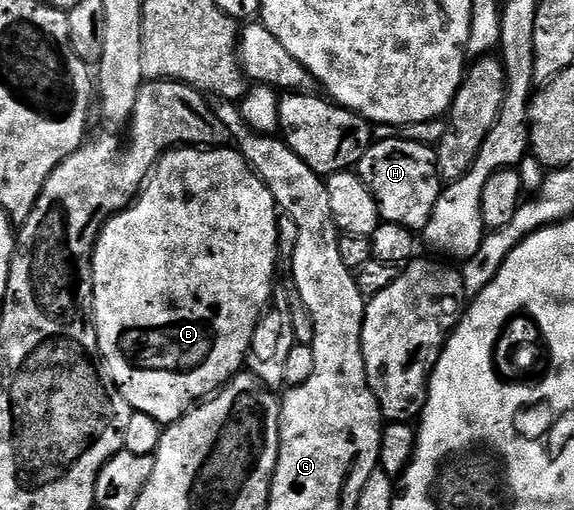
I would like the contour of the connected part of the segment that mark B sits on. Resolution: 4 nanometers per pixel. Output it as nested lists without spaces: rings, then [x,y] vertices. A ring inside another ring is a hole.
[[[182,145],[165,152],[153,168],[141,194],[118,215],[112,215],[101,229],[101,235],[93,244],[93,326],[97,328],[97,344],[101,350],[101,362],[106,376],[134,411],[147,413],[163,425],[176,423],[186,411],[210,398],[221,390],[234,375],[245,367],[251,337],[257,322],[270,306],[275,290],[273,274],[279,270],[277,261],[277,216],[279,208],[271,189],[263,185],[259,176],[249,168],[249,163],[236,149],[202,149]]]

